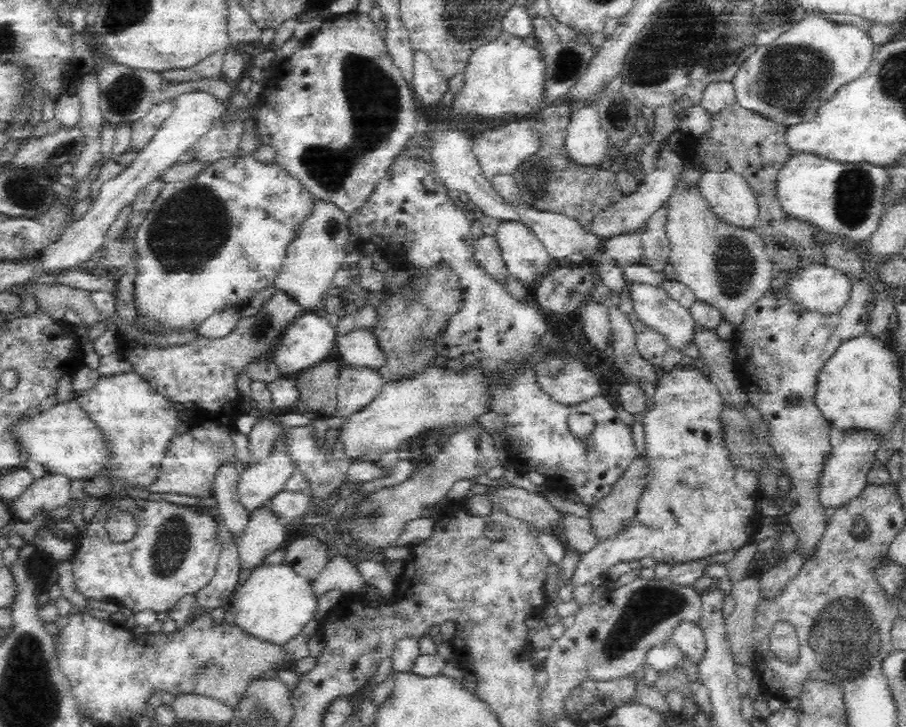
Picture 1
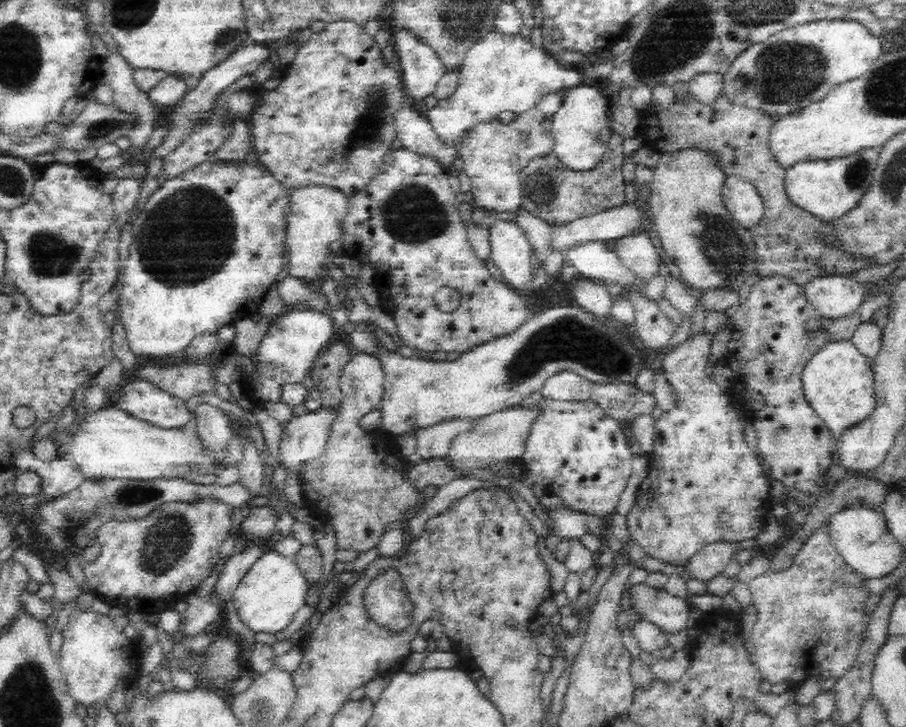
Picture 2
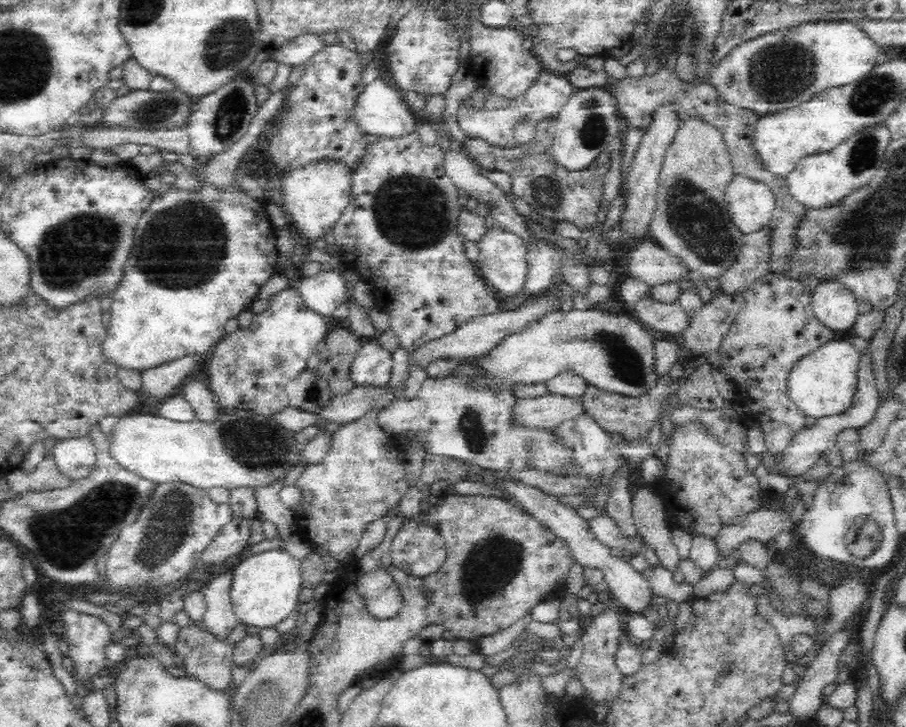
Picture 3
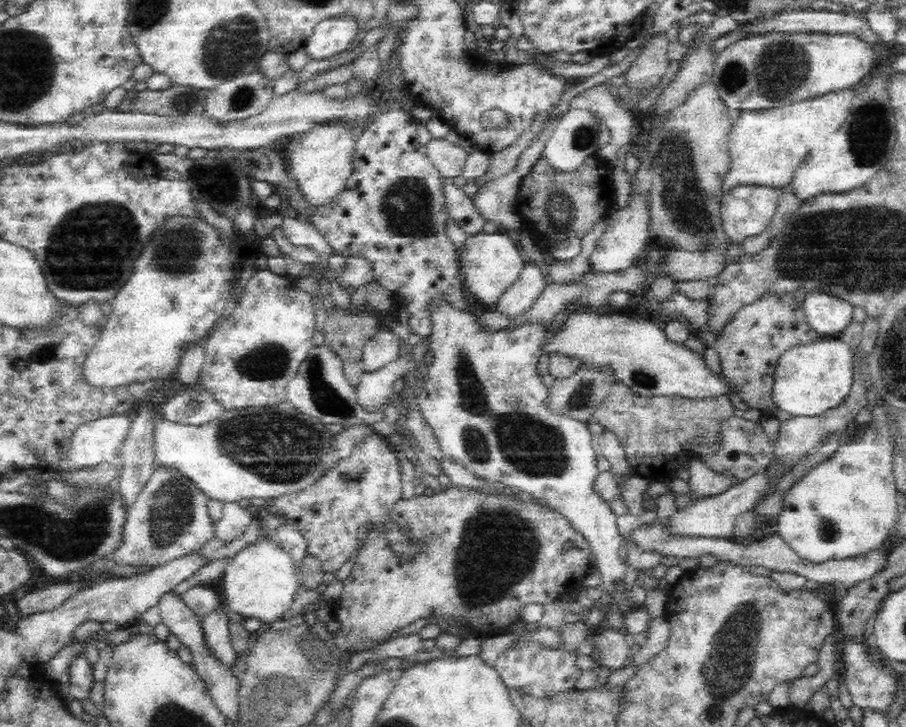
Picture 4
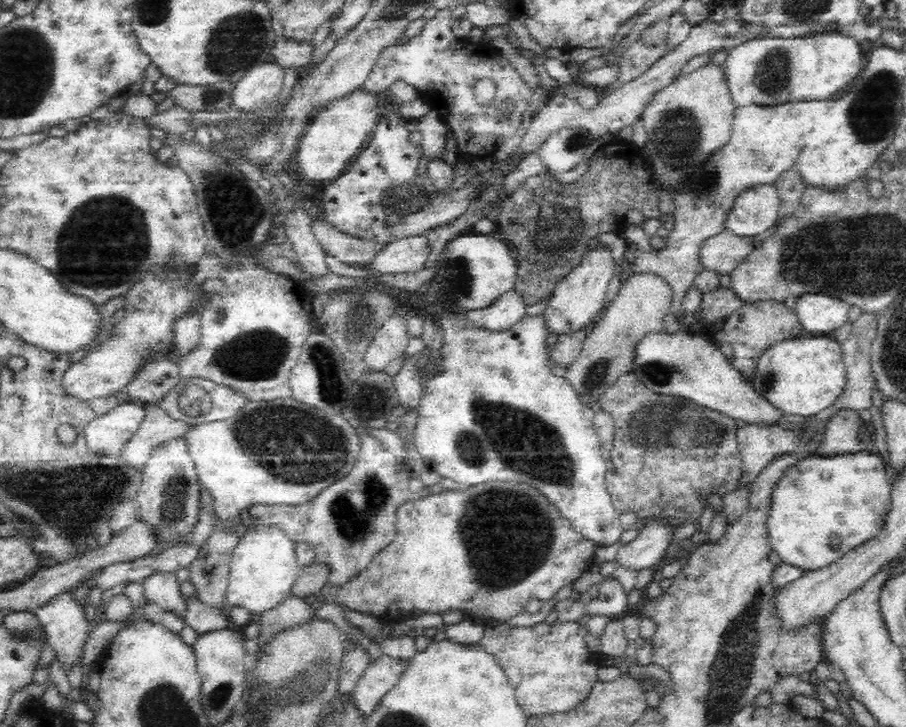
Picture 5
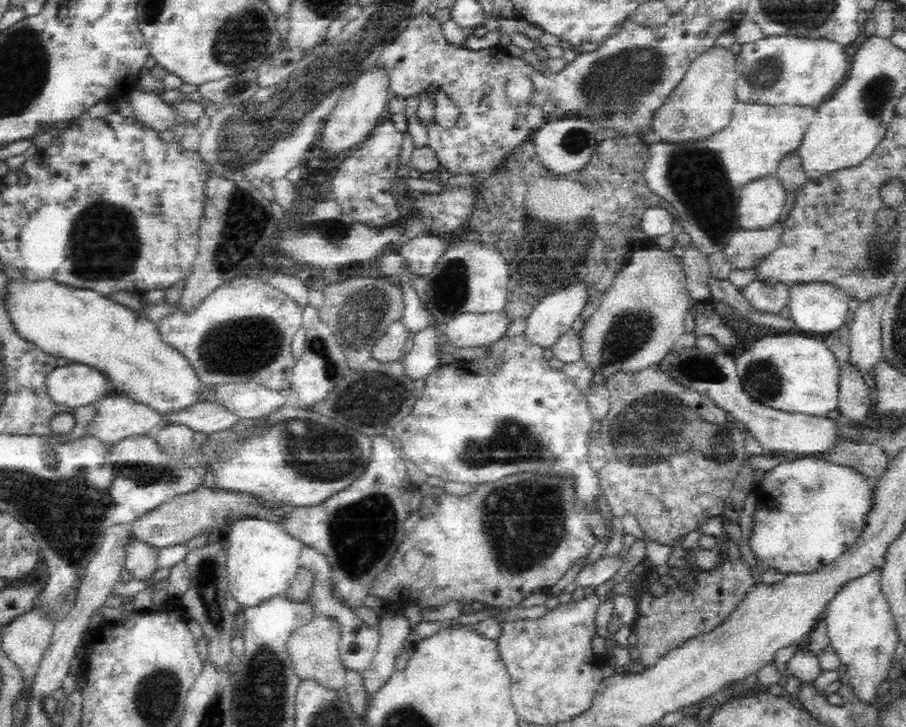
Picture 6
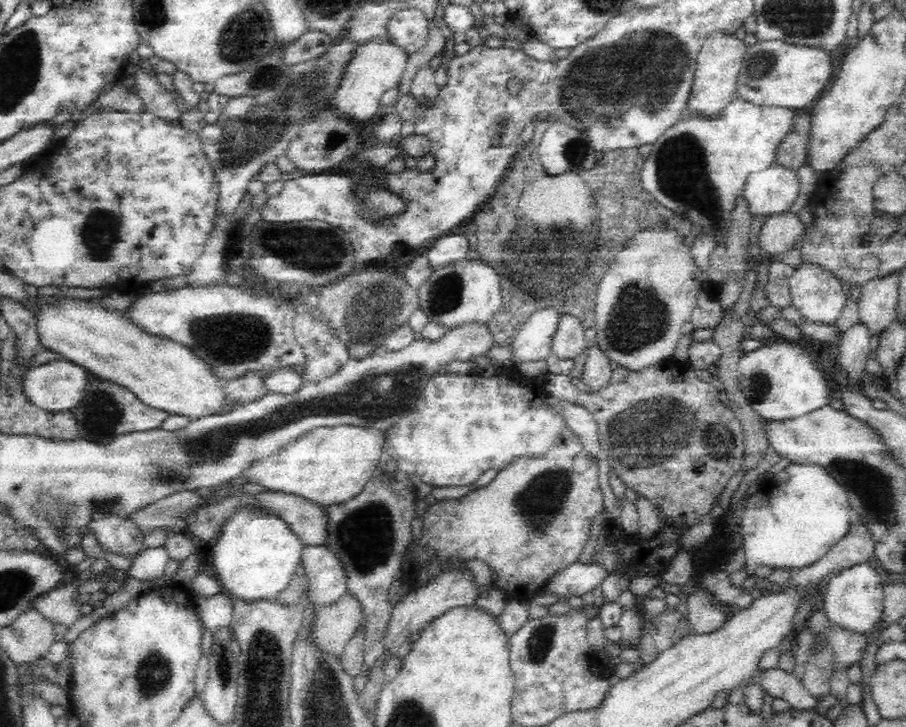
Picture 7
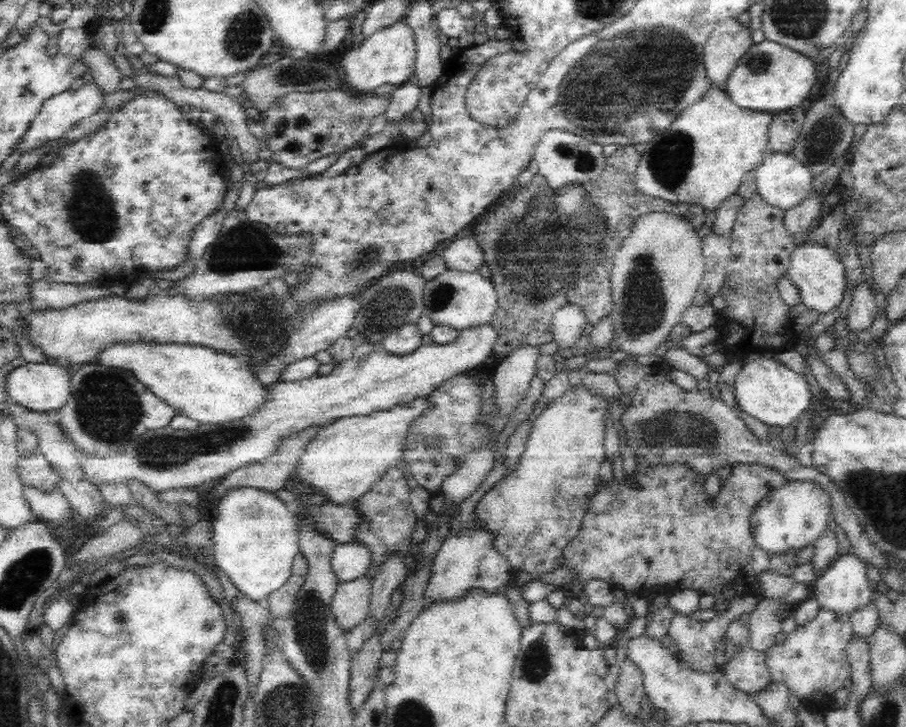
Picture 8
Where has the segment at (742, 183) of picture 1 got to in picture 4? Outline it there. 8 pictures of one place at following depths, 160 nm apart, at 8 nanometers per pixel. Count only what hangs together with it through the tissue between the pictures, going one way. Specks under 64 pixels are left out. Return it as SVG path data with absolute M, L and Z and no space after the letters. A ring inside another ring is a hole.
M734 184L723 192L724 230L734 242L765 230L776 212L779 189L765 184Z

